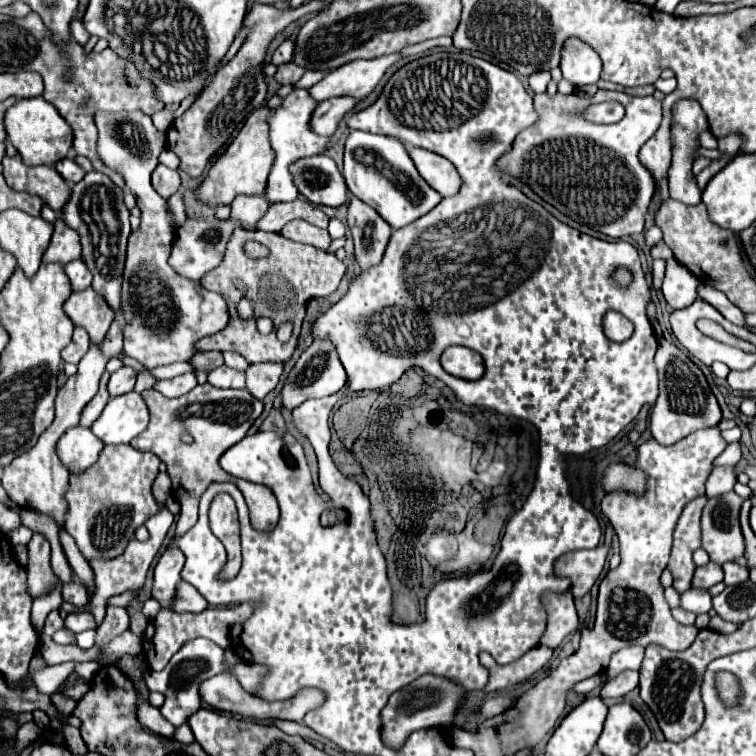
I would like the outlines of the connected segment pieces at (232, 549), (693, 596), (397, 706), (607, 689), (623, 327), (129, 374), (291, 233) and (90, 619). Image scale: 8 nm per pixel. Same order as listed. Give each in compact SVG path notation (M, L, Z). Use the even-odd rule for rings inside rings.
M218 494L210 508L210 528L226 546L228 560L218 574L218 580L232 580L240 570L240 528L238 528L238 512L232 496Z
M688 588L686 592L680 594L680 608L688 610L688 612L694 612L694 614L710 612L710 608L712 608L712 596L706 590Z
M424 674L412 684L398 690L392 700L382 708L382 742L388 748L398 748L406 742L406 738L422 728L434 728L434 726L448 726L452 724L452 718L456 714L456 708L460 704L460 698L464 696L464 688L442 678Z
M626 670L620 672L616 678L610 678L604 686L600 696L602 698L622 698L628 692L632 692L638 686L638 672L636 670Z
M608 312L604 316L604 334L614 342L624 342L632 336L634 324L630 324L622 314Z
M122 366L118 372L114 372L110 376L108 392L110 392L110 396L120 396L120 394L126 394L126 392L132 392L134 382L136 382L136 372L128 366Z
M292 220L288 222L280 234L284 238L290 238L290 240L296 240L296 242L302 242L302 244L310 244L310 246L316 246L320 250L328 250L330 246L330 236L328 236L328 230L322 230L322 228L316 228L312 224L306 224L302 220Z
M82 612L82 614L68 614L68 616L64 618L64 626L66 626L68 630L72 630L74 634L78 634L78 632L96 628L96 622L94 622L94 616L92 616L92 614Z

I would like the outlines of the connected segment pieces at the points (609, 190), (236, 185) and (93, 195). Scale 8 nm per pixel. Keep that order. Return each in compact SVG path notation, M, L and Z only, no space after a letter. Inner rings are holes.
M598 90L592 98L582 98L578 94L560 94L560 92L550 96L548 92L542 92L542 94L534 94L534 106L538 108L540 120L516 136L512 150L498 160L498 168L502 172L508 170L512 178L518 178L524 184L528 184L544 202L552 204L568 218L576 220L578 224L586 224L610 238L640 234L644 230L644 216L654 194L654 178L640 164L638 150L660 126L662 120L660 102L654 96L636 98L622 92ZM604 100L616 100L624 104L626 116L622 118L622 122L592 124L576 116L576 112L584 110L586 106Z
M260 108L260 110L252 112L248 116L248 120L244 122L242 130L238 132L238 136L226 148L226 152L212 162L208 176L202 180L202 184L196 190L196 198L202 204L222 206L222 204L230 204L240 194L254 196L254 194L264 192L266 180L270 174L270 166L274 162L274 152L268 142L268 124L266 124L268 112L270 112L268 108Z
M88 172L78 184L72 186L72 196L66 202L66 208L62 208L62 220L68 228L76 230L82 244L82 260L92 272L92 288L104 296L104 300L114 310L114 322L108 330L108 336L104 344L100 344L102 352L108 358L116 358L122 352L122 328L124 328L124 316L122 316L122 272L124 272L124 260L126 260L126 240L130 234L130 212L124 206L124 190L118 188L108 176L100 172Z

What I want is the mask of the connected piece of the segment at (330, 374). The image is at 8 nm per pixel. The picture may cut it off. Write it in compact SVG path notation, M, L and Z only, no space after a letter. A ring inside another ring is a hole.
M316 340L308 350L302 352L302 356L298 358L296 366L292 368L292 372L288 374L288 378L282 386L282 390L280 390L282 408L294 410L308 398L322 398L322 396L330 396L330 394L338 392L344 384L346 384L346 372L338 360L336 352L332 352L332 346L326 344L324 340Z

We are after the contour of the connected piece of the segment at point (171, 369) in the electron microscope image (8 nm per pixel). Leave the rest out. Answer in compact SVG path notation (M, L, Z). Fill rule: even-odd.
M176 362L168 366L161 366L151 370L152 375L158 380L172 379L187 372L194 372L194 367L189 362Z

